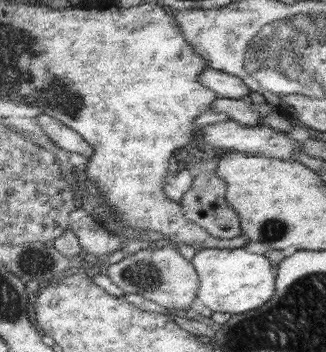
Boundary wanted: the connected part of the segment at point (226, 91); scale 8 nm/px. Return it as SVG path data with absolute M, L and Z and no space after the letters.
M209 66L201 72L201 82L207 88L215 91L219 99L242 99L251 92L249 86L241 78Z

